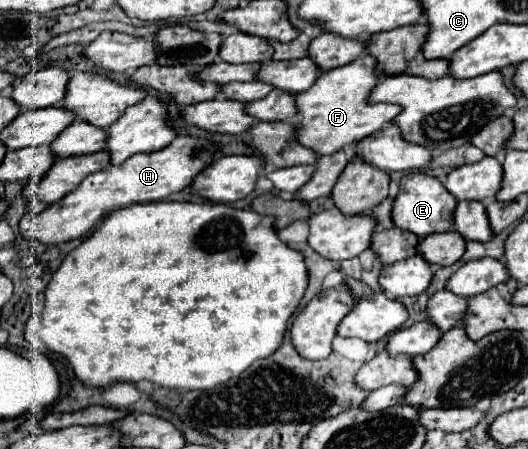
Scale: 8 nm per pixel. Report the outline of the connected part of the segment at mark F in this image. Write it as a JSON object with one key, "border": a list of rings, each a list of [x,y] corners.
{"border":[[[368,53],[344,67],[336,67],[320,75],[308,91],[296,95],[296,115],[300,119],[296,123],[296,141],[312,149],[316,155],[332,155],[334,151],[356,143],[356,139],[364,139],[364,135],[370,135],[386,123],[392,123],[392,119],[400,113],[400,107],[386,103],[370,105],[366,101],[372,91],[370,87],[376,83],[376,59]]]}

